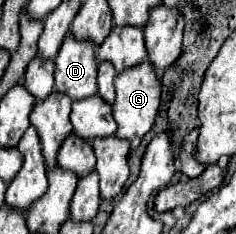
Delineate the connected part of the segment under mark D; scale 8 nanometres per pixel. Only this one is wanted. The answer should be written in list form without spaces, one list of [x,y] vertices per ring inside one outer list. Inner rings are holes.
[[[65,37],[55,57],[55,91],[69,95],[73,101],[87,99],[97,93],[97,61],[89,41]]]

